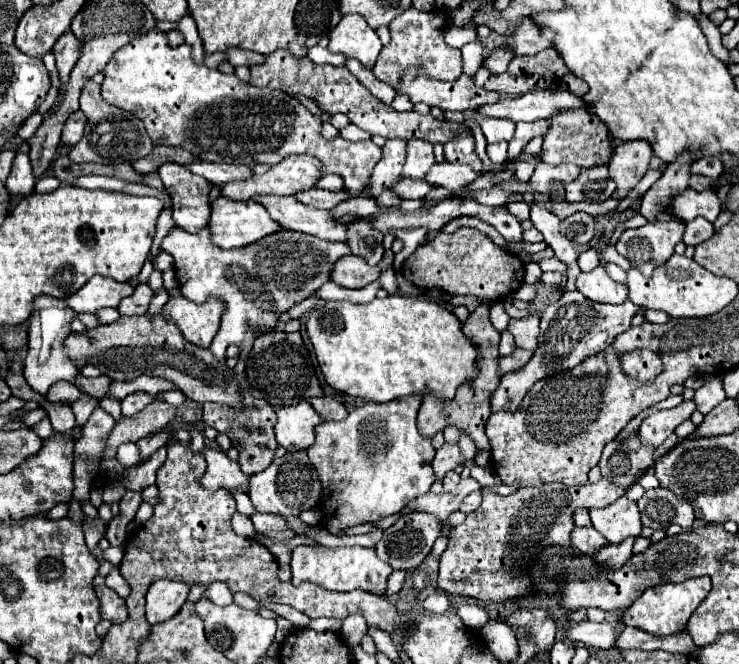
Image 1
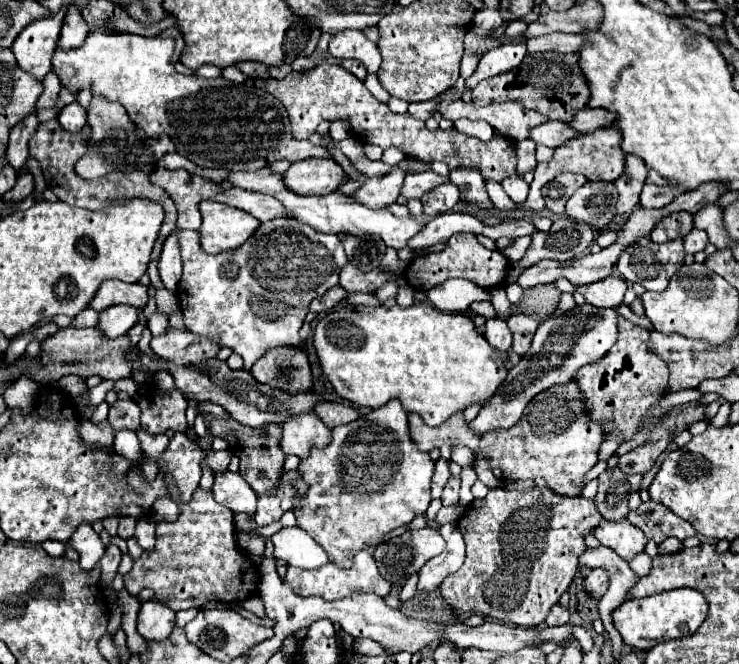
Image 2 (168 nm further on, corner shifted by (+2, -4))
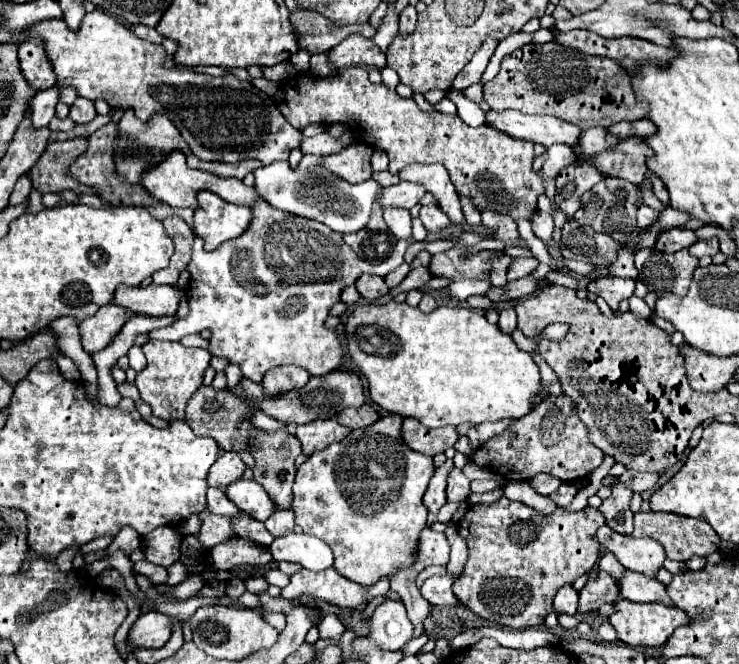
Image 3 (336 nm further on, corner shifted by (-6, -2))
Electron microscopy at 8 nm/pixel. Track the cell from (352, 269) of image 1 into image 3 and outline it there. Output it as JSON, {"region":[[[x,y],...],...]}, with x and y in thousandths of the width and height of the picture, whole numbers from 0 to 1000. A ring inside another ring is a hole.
{"region":[[[487,414],[487,420],[482,420],[482,435],[495,450],[512,450],[525,441],[525,429],[520,417],[512,414]]]}

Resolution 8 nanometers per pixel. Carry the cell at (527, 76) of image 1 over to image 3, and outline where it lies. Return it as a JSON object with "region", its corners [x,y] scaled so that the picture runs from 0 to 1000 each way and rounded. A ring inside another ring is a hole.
{"region":[[[750,62],[736,68],[709,68],[682,86],[677,110],[655,125],[655,152],[671,167],[701,164],[714,173],[750,173],[785,194],[861,182],[877,167],[871,155],[861,152],[850,113],[831,89],[785,83]]]}

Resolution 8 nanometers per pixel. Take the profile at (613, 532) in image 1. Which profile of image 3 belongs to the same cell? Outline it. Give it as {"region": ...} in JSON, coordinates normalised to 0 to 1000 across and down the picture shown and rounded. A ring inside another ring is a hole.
{"region":[[[823,791],[809,797],[809,815],[817,827],[828,830],[847,857],[871,863],[877,869],[885,869],[901,842],[901,833],[893,818],[888,818],[888,812],[839,806]]]}

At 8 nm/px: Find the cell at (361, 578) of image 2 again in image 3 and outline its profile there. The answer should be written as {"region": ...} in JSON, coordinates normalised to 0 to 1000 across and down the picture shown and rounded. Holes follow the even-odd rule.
{"region":[[[444,854],[433,863],[406,857],[392,869],[392,878],[382,887],[384,902],[401,902],[409,893],[417,893],[428,902],[460,911],[460,914],[484,914],[484,908],[498,905],[506,896],[522,896],[528,887],[525,869],[514,872],[503,884],[490,884],[479,875],[465,872],[452,854]]]}

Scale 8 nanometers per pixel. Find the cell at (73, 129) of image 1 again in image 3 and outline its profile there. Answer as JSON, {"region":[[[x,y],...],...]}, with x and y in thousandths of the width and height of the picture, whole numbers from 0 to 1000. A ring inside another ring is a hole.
{"region":[[[106,146],[100,152],[100,158],[95,161],[95,179],[100,185],[122,185],[127,176],[130,176],[130,164],[127,164],[127,155],[122,149],[114,149],[114,146]]]}

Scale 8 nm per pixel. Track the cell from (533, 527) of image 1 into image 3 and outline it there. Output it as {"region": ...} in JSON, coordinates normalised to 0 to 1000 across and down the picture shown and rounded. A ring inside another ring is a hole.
{"region":[[[682,745],[663,761],[636,761],[620,791],[620,803],[633,818],[633,845],[628,863],[612,881],[614,896],[641,926],[674,941],[687,941],[693,947],[736,941],[739,923],[747,914],[755,887],[760,887],[763,881],[774,881],[782,869],[798,863],[806,851],[812,836],[806,800],[817,788],[817,776],[804,764],[793,764],[788,770],[752,767],[744,776],[733,776],[709,758],[685,752]]]}

